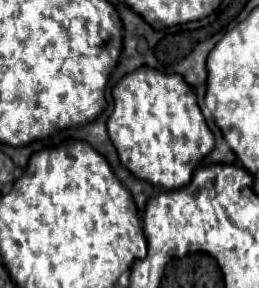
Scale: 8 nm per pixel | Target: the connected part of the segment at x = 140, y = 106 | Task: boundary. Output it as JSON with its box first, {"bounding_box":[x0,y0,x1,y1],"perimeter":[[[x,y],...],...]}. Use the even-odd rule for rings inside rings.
{"bounding_box":[107,68,215,190],"perimeter":[[[139,68],[123,76],[113,88],[115,108],[107,120],[107,130],[121,164],[137,178],[155,186],[175,190],[187,186],[195,166],[215,146],[193,88],[179,74]]]}

